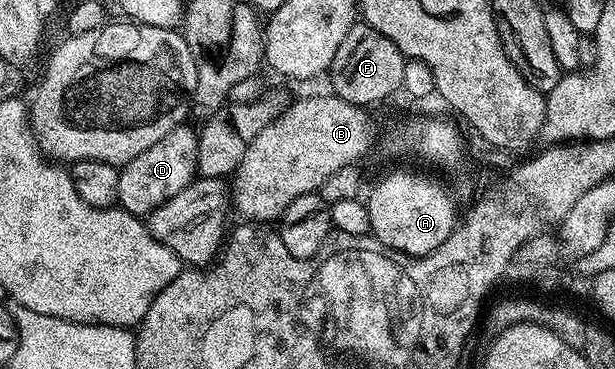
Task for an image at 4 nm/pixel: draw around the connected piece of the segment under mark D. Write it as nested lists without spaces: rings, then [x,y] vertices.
[[[181,125],[170,129],[162,141],[150,145],[146,153],[138,153],[134,161],[120,167],[118,177],[118,197],[116,203],[137,217],[147,217],[158,205],[170,201],[174,193],[182,193],[186,185],[190,185],[197,178],[196,158],[198,157],[199,134],[191,131],[188,125]]]

